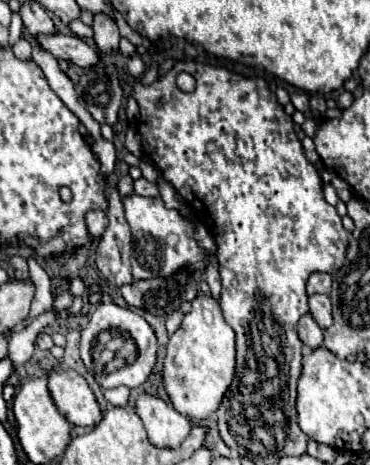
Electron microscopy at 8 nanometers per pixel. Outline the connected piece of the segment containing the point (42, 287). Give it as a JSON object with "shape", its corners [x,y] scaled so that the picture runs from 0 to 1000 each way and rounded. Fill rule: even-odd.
{"shape":[[[81,555],[81,559],[76,559],[76,576],[81,576],[81,598],[86,598],[86,606],[97,611],[97,637],[92,637],[92,645],[86,645],[81,680],[76,680],[76,684],[49,701],[54,710],[59,710],[65,701],[76,701],[76,697],[81,697],[81,688],[86,688],[92,680],[103,680],[103,675],[124,671],[124,667],[135,662],[135,654],[146,654],[135,594],[108,576],[108,568],[103,568],[92,555]]]}

